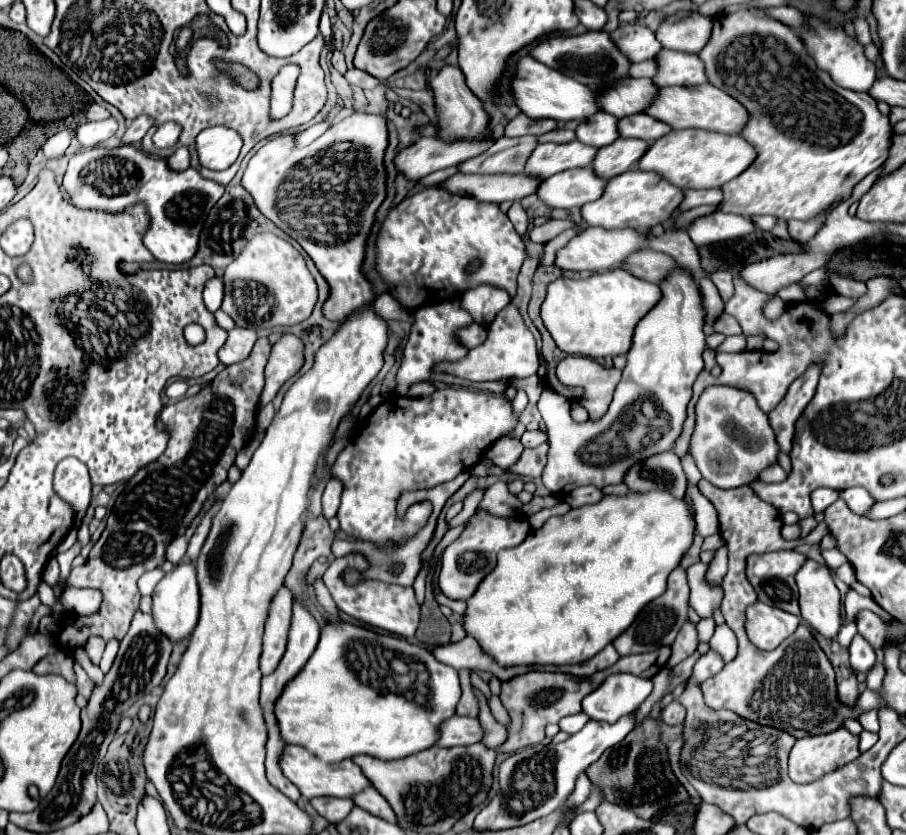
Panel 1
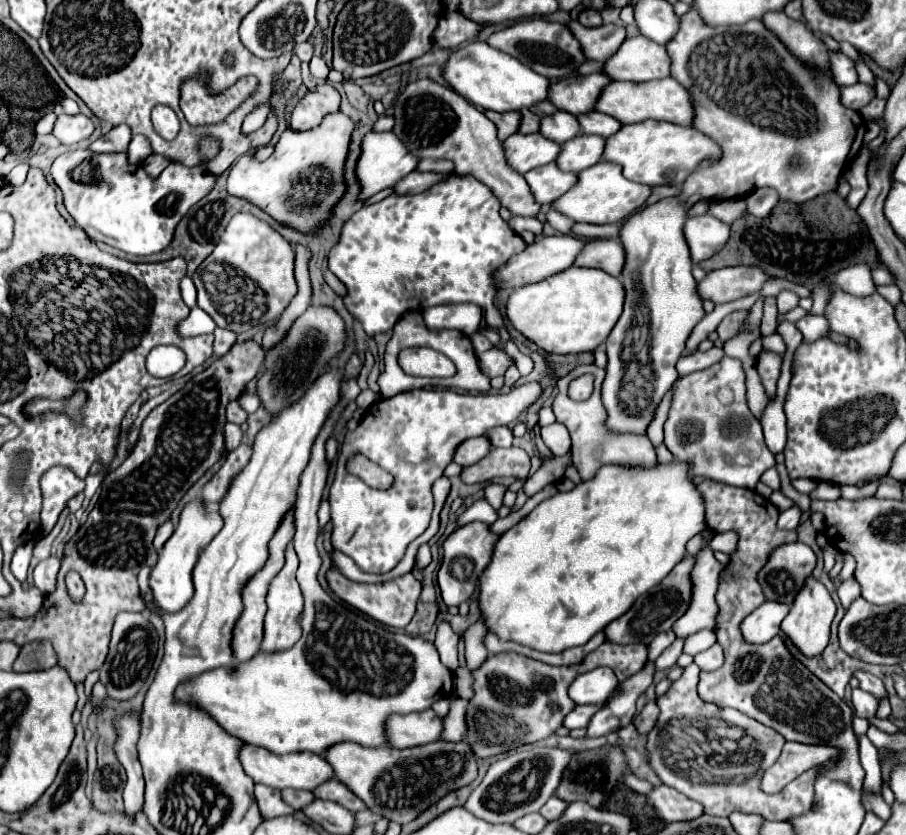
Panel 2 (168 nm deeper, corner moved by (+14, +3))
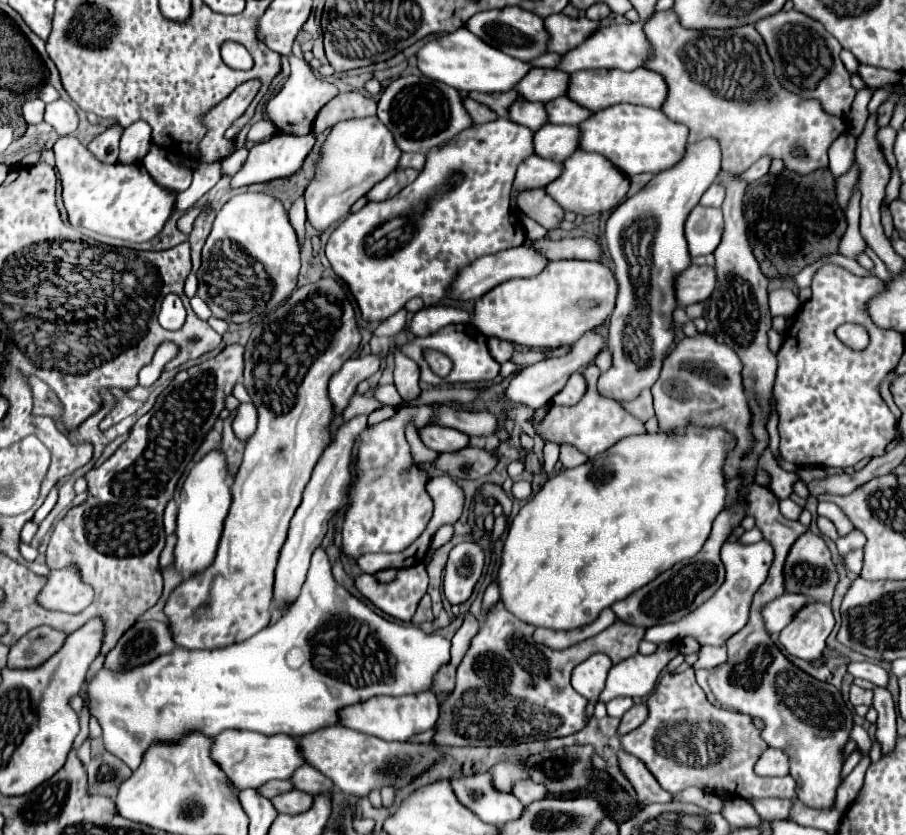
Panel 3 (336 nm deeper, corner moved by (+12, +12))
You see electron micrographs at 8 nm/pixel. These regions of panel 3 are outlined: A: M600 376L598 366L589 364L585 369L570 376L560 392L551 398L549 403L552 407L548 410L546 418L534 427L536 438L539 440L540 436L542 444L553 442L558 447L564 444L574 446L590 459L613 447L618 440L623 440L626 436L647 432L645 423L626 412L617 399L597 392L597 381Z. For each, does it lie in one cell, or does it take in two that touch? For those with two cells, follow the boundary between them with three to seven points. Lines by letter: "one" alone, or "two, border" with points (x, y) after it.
A: two, border (581, 371), (586, 380), (586, 391), (578, 401), (571, 405), (552, 406)

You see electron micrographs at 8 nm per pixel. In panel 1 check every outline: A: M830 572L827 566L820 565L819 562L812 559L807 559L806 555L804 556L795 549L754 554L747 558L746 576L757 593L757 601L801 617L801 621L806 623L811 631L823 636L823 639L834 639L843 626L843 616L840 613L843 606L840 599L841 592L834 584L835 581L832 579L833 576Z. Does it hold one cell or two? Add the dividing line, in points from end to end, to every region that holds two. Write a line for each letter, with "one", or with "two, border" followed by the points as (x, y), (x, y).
A: two, border (807, 559), (797, 570), (794, 577), (798, 589), (798, 606), (801, 616)

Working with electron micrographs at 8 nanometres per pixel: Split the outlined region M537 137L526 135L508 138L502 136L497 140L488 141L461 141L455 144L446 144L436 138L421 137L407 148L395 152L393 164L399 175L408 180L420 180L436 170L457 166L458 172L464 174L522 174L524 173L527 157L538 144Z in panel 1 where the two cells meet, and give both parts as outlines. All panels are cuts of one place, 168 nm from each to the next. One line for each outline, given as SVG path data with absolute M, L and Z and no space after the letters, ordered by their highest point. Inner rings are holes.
M532 135L515 138L502 136L480 155L458 164L458 172L483 175L522 174L527 157L530 157L538 143L537 137Z
M421 137L407 148L395 152L393 164L399 175L408 180L420 180L436 170L457 166L462 161L480 155L490 148L494 140L461 141L446 144L436 138Z

